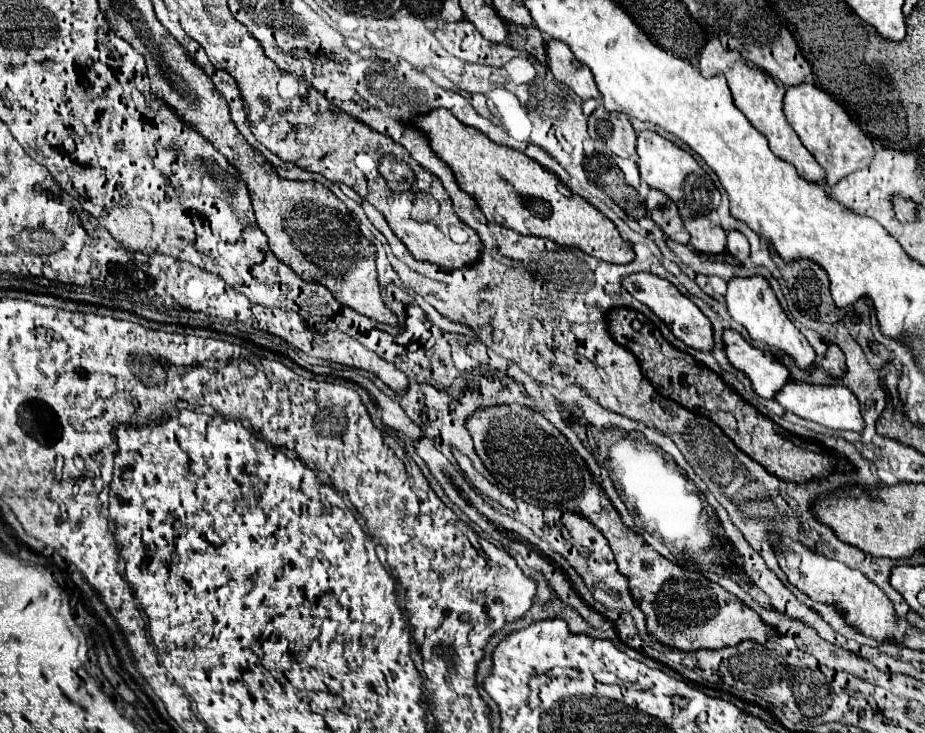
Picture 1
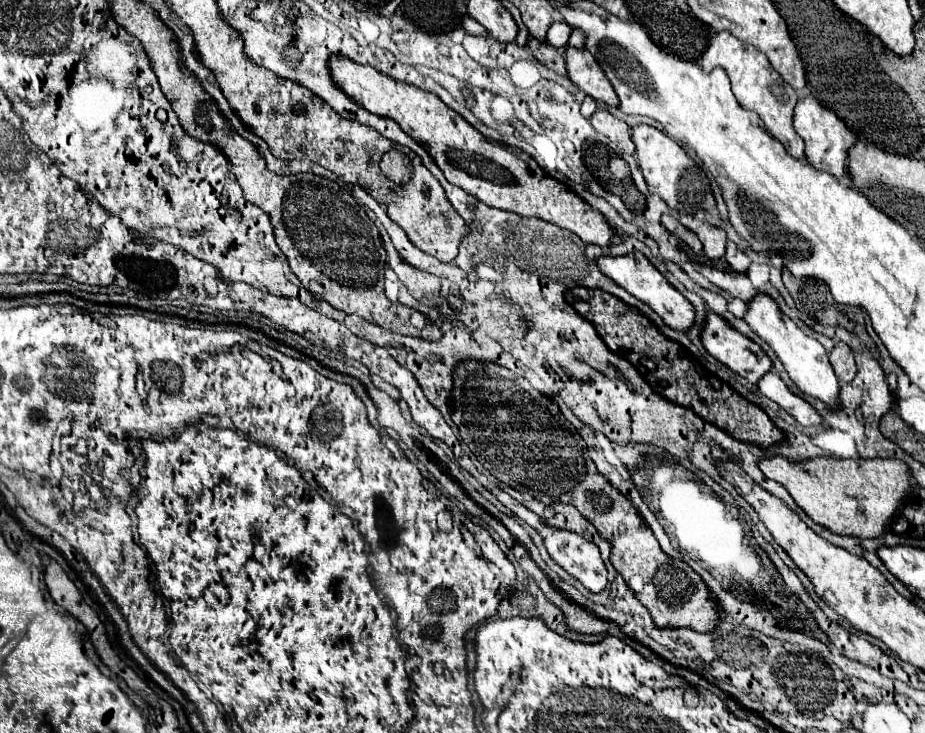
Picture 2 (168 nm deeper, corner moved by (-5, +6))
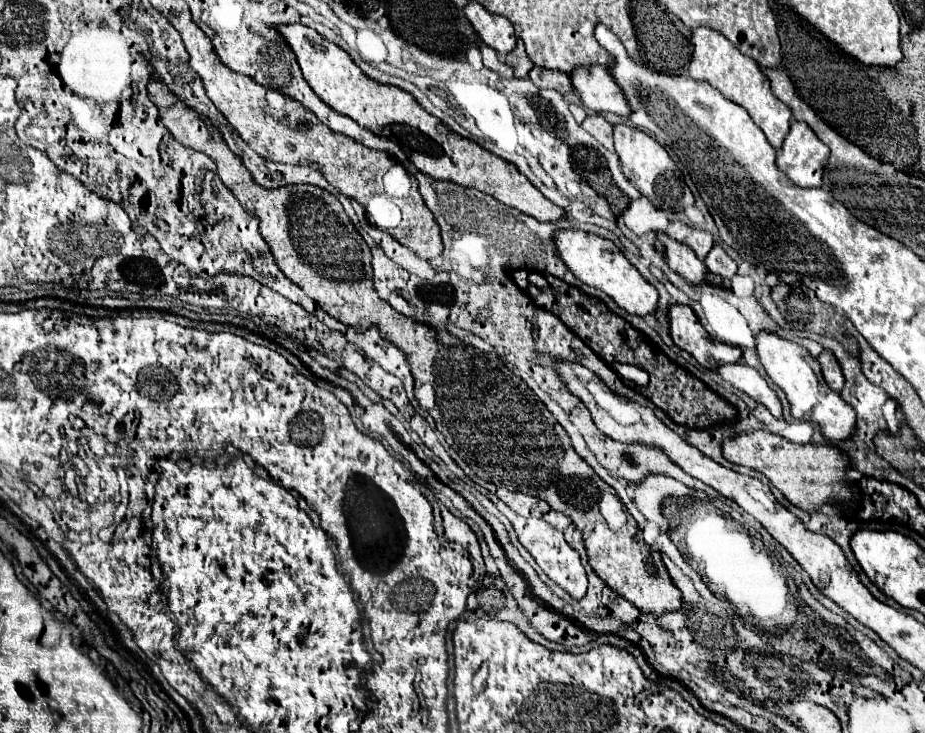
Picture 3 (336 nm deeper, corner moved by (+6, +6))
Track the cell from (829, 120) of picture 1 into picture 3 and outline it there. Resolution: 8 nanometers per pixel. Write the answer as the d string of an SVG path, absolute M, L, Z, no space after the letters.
M791 120L791 130L777 150L777 166L801 188L819 188L829 148L805 122Z

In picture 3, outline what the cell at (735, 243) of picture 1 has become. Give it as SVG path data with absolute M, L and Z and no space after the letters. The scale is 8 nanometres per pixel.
M715 244L715 246L711 248L711 252L707 254L705 266L707 266L709 272L721 276L723 280L729 280L729 278L733 278L733 276L737 274L737 262L731 260L719 244Z

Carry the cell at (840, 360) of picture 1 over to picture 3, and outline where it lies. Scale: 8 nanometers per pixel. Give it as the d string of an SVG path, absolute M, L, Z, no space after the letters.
M827 350L827 352L823 352L817 360L819 360L819 364L821 364L821 372L823 372L825 382L827 382L835 392L841 392L841 390L843 390L843 384L845 384L845 378L843 378L841 366L839 366L839 362L835 360L835 356Z

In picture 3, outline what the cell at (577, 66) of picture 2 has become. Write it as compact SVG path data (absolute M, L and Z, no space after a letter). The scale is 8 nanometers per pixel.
M591 66L581 68L571 74L571 82L575 86L575 92L581 96L583 104L593 112L613 112L623 118L631 116L629 102L619 88L617 82L613 82L613 74L605 70L603 66Z

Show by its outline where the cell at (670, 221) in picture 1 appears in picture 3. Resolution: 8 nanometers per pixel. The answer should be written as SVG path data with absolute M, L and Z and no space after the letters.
M661 240L665 246L665 260L673 272L677 272L687 284L701 286L705 284L707 268L705 264L689 250L689 246L675 240Z

